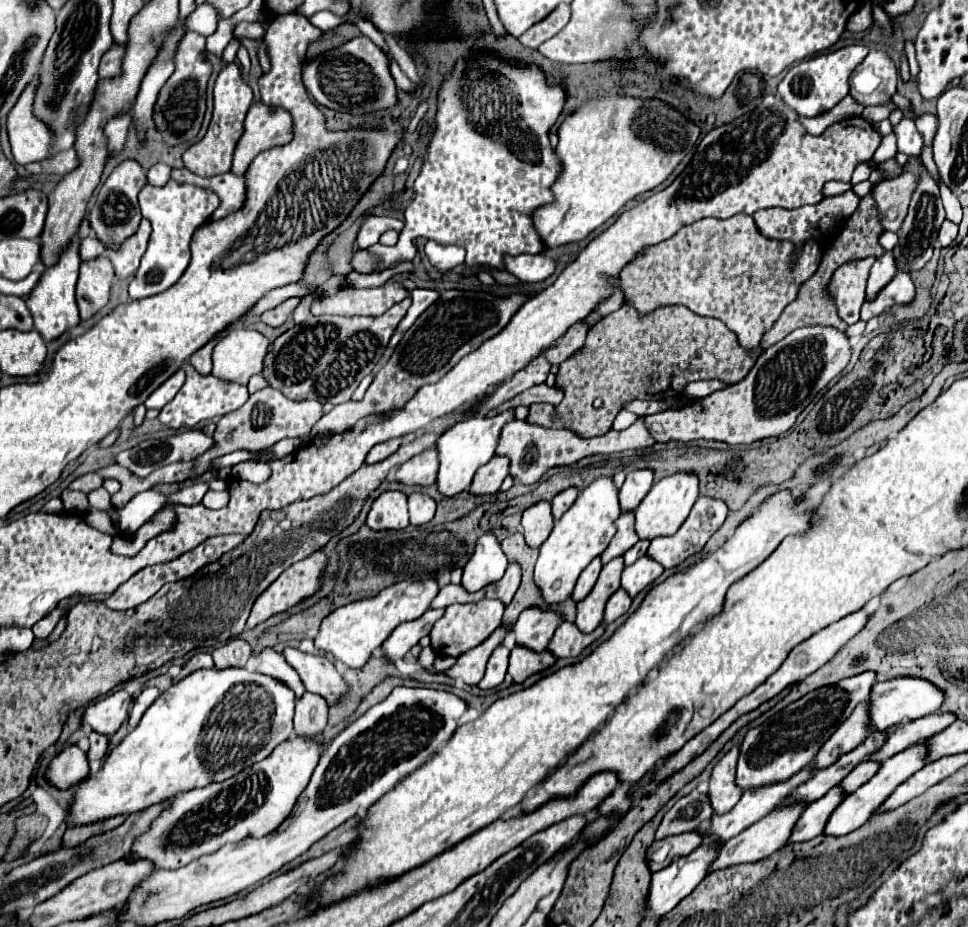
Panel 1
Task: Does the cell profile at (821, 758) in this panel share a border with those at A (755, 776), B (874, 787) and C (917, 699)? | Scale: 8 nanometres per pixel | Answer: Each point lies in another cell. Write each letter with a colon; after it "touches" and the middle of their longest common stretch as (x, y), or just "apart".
A: touches (834, 732)
B: apart
C: touches (866, 717)

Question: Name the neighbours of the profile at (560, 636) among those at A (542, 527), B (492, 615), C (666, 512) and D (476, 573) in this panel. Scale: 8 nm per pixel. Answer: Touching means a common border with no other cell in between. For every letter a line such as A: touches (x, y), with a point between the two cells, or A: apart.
A: apart
B: apart
C: apart
D: apart

